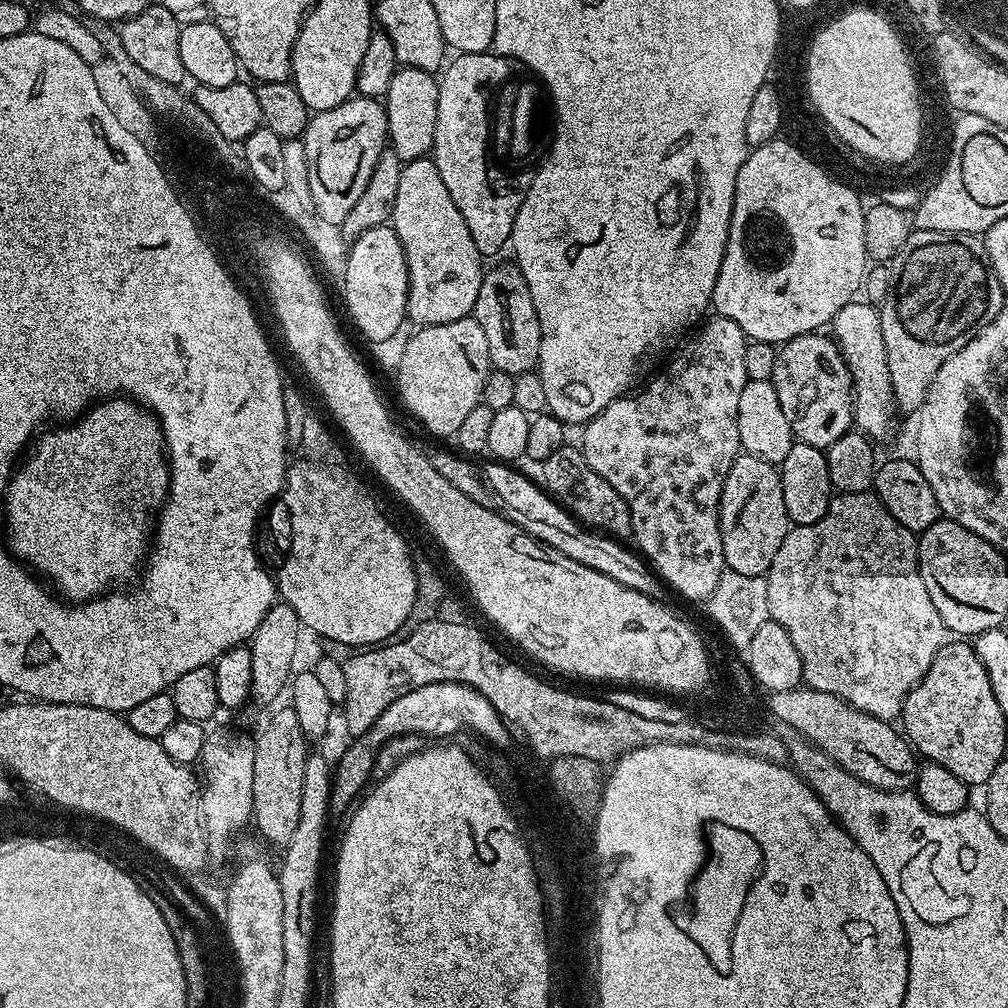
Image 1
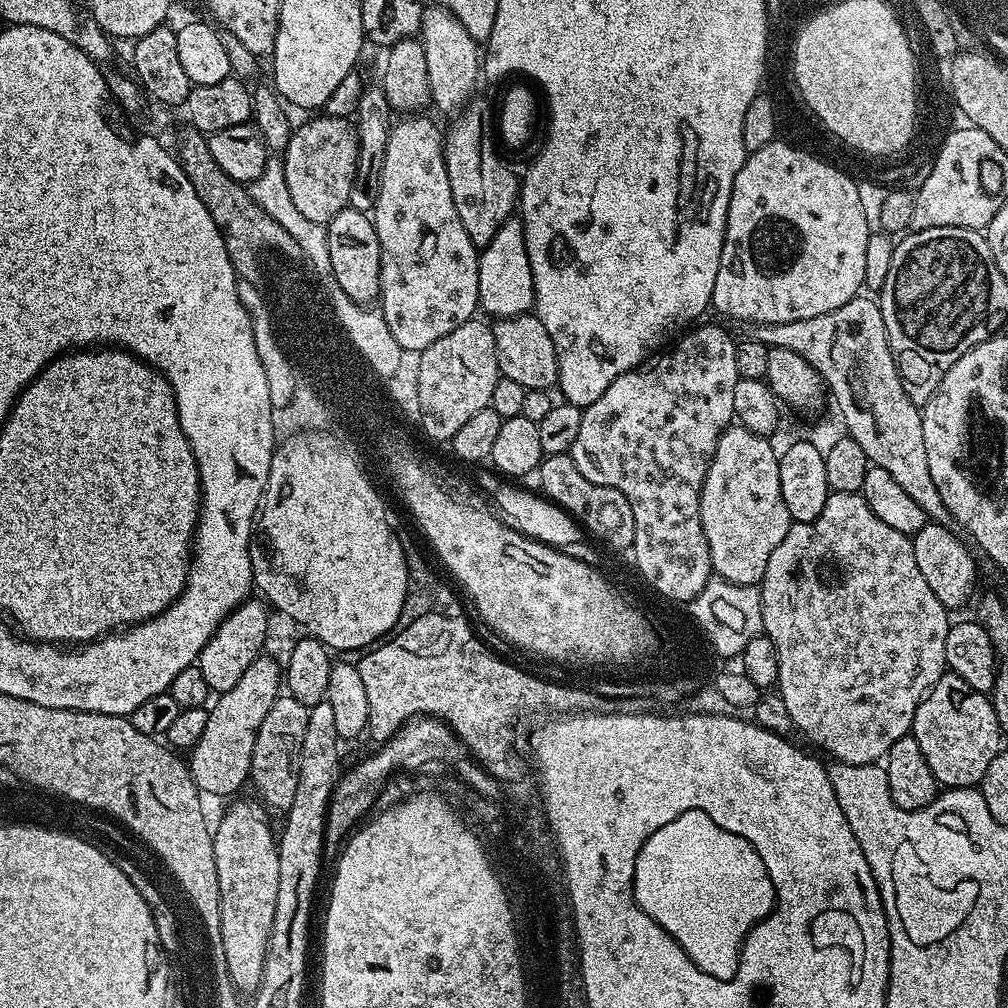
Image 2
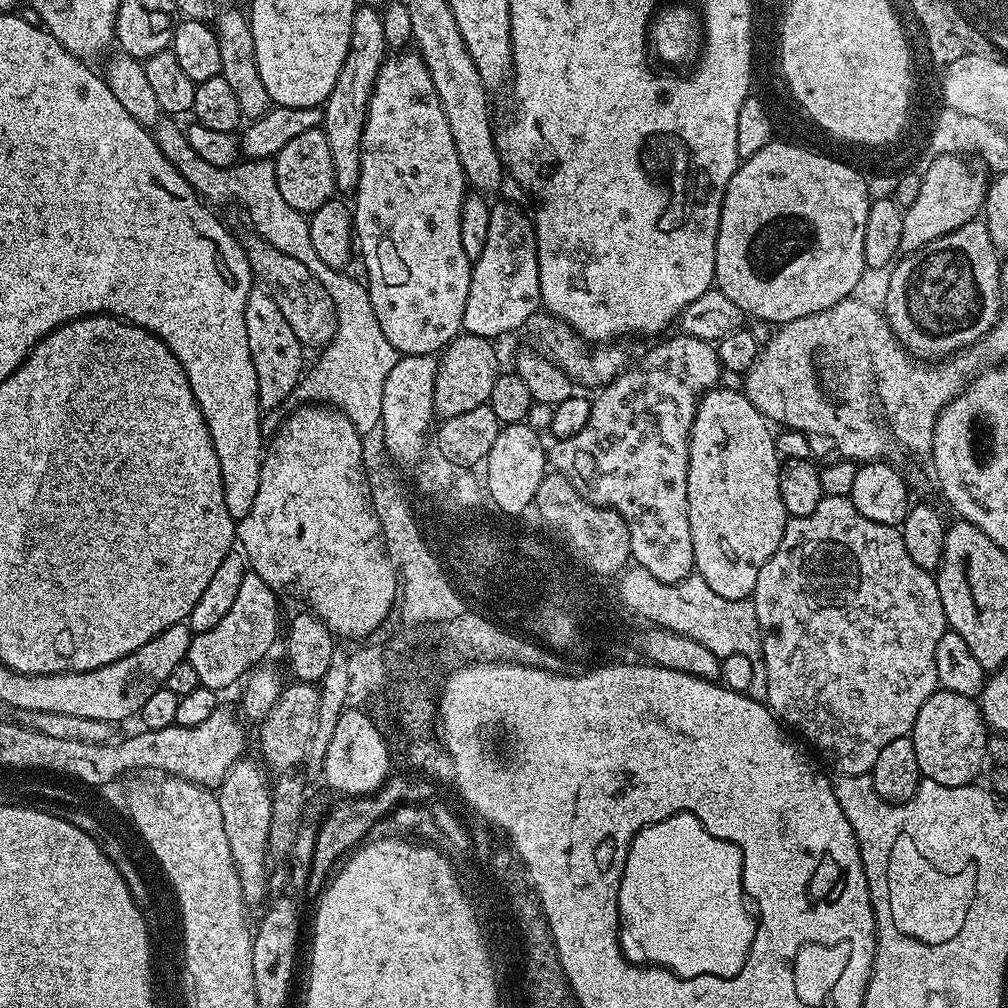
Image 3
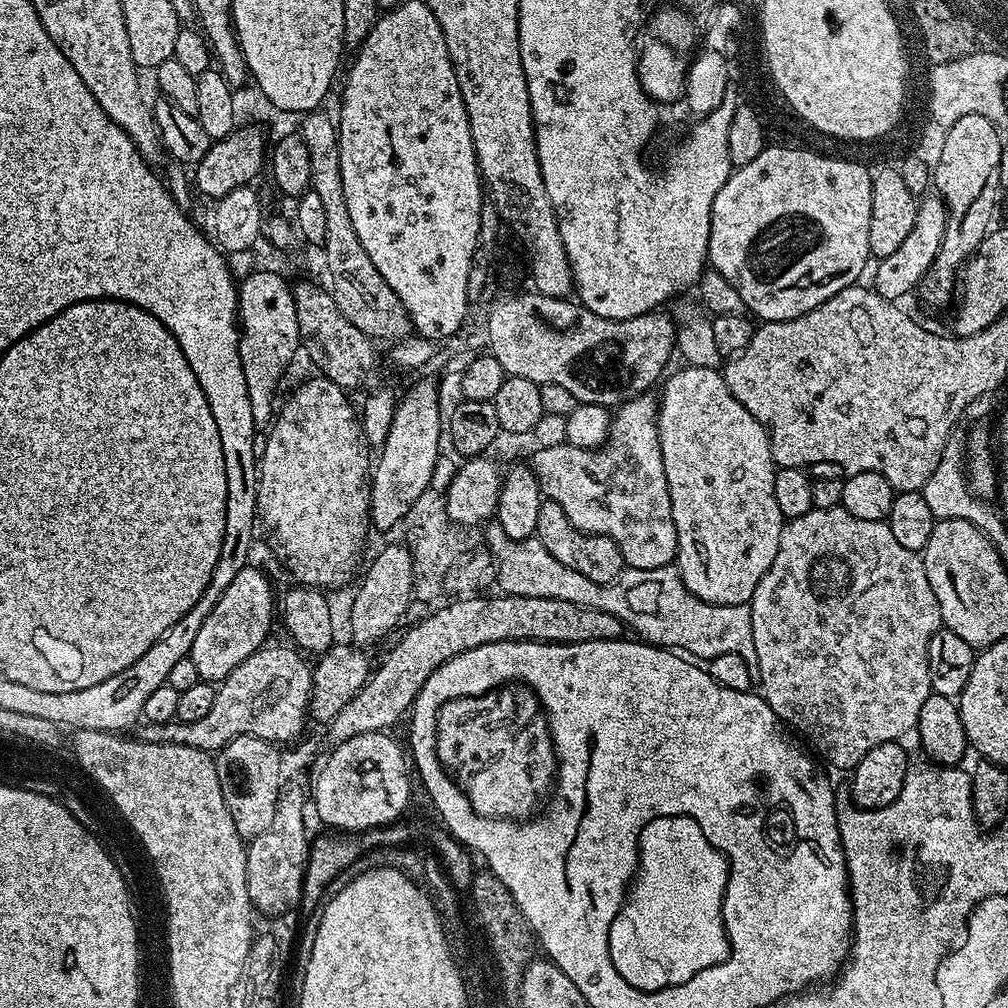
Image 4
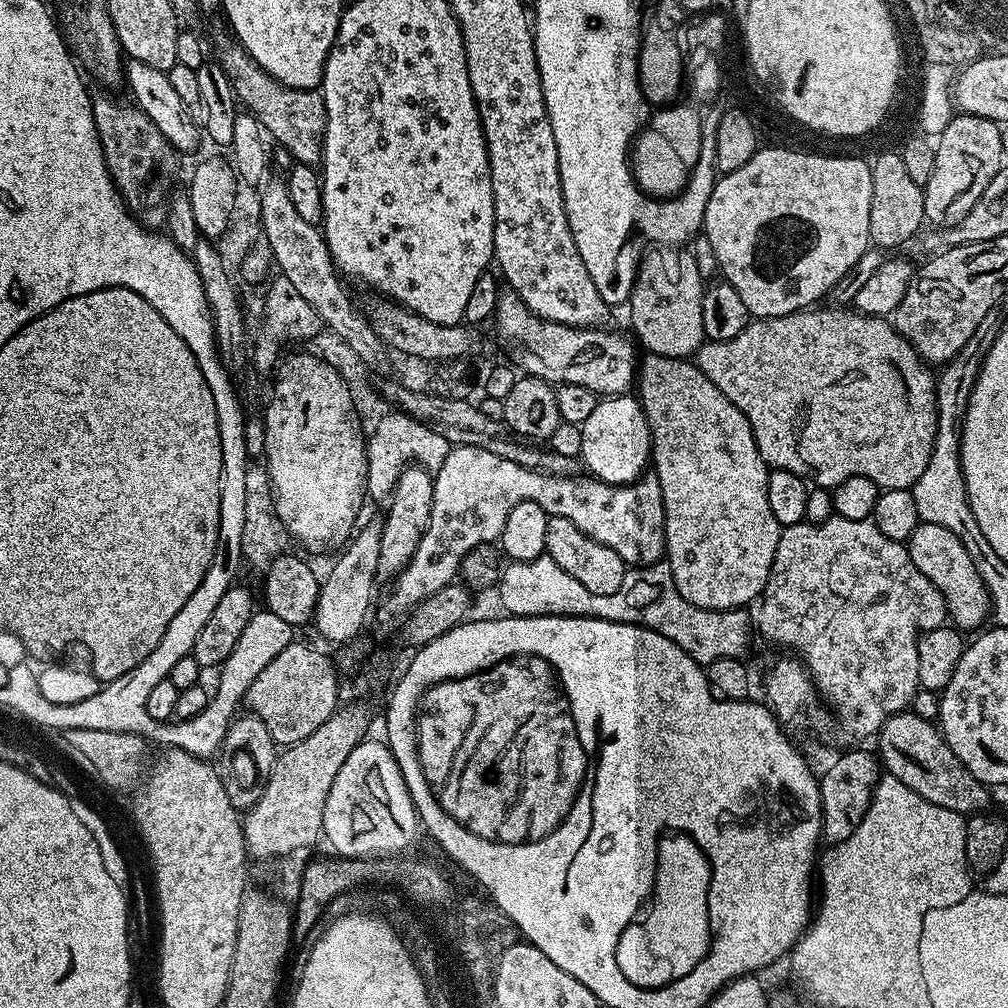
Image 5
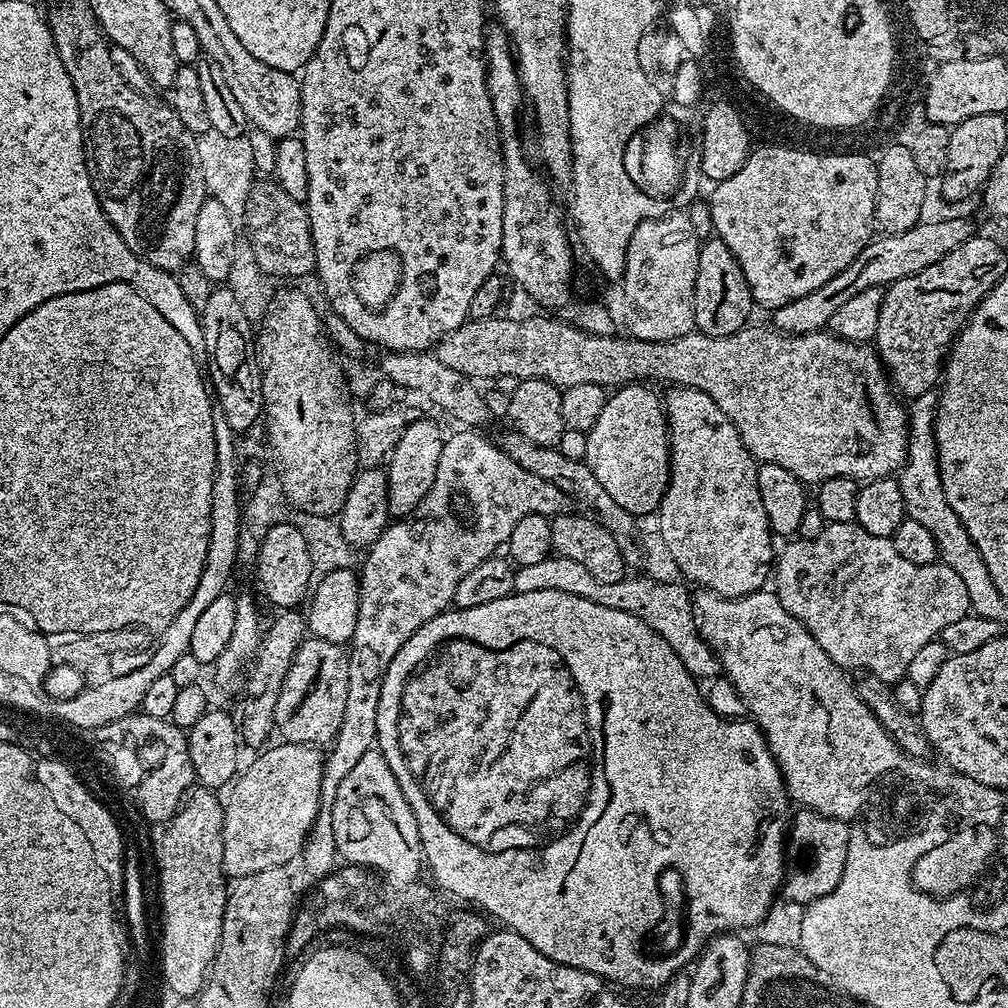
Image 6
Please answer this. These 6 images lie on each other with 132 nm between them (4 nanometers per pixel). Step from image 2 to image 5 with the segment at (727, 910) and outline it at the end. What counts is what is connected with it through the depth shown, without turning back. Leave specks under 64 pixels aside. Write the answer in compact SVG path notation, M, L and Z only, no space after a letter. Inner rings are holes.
M673 832L661 837L656 847L652 910L644 920L628 924L615 948L615 961L628 982L639 988L661 988L684 977L708 953L709 874L704 851L690 837Z

